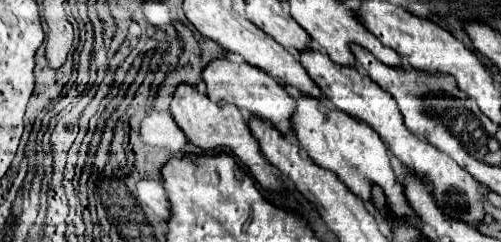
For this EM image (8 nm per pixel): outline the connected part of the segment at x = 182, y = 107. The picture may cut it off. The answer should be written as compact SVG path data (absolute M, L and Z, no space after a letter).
M178 84L174 94L172 94L170 112L172 112L174 120L176 120L176 124L180 126L180 130L186 134L186 138L194 146L198 146L202 150L222 150L222 148L228 148L236 156L240 156L240 160L250 168L250 172L264 186L264 190L268 190L268 192L282 190L282 182L272 174L270 164L258 152L258 142L254 140L254 136L248 130L246 116L242 116L242 112L236 106L212 104L206 94L196 90L196 86Z

